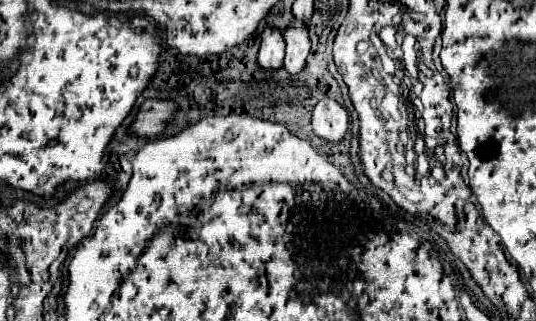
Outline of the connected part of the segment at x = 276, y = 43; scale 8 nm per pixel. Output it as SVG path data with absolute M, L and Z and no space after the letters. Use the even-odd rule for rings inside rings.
M265 25L261 33L261 49L259 49L259 65L267 71L277 69L283 65L283 53L285 53L285 41L277 27Z

